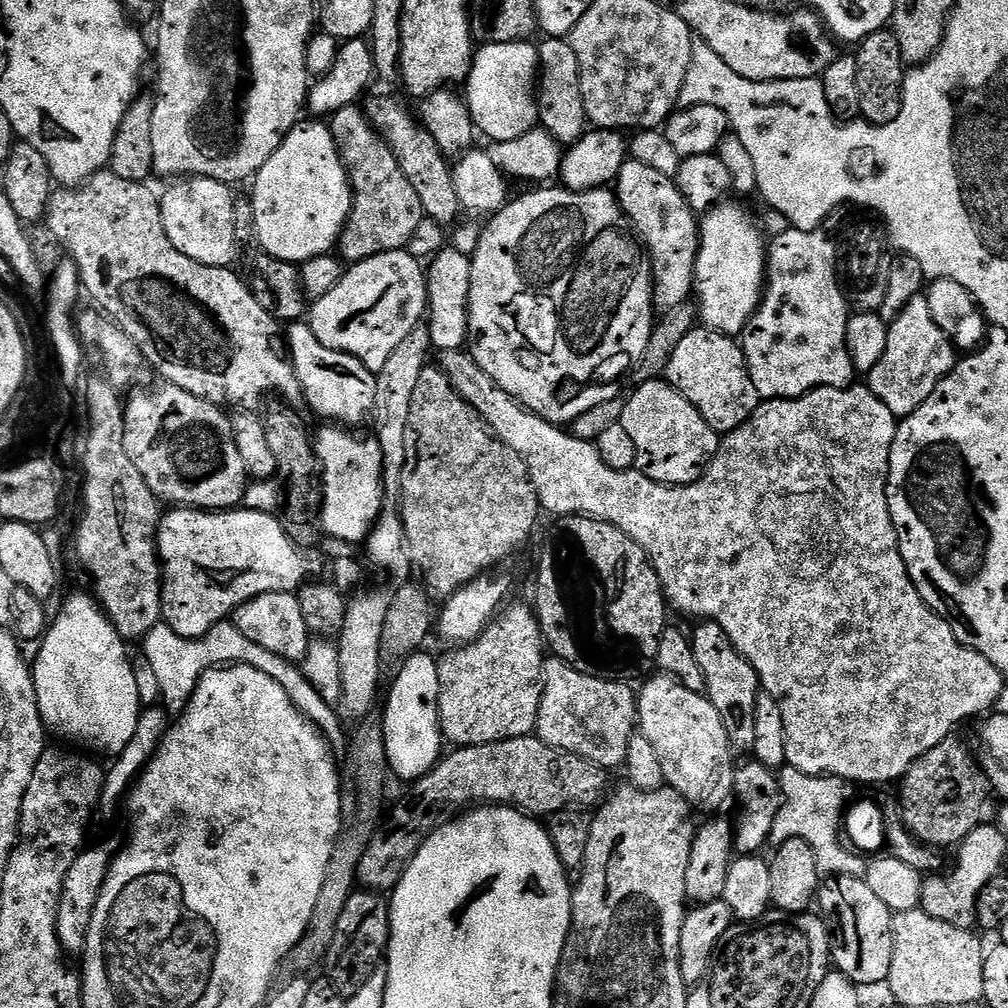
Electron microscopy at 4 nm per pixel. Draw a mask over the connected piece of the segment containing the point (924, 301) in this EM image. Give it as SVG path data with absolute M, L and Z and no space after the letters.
M927 295L910 298L902 314L888 325L886 352L872 372L867 373L867 387L879 400L886 402L897 418L914 414L914 410L934 394L938 382L950 375L958 363L958 355L948 340L951 340L949 333L943 332L930 314Z

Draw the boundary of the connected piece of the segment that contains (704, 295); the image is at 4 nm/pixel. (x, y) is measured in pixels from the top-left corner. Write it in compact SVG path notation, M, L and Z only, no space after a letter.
M725 202L717 204L700 220L700 249L696 259L695 299L698 301L698 316L703 327L713 328L724 336L739 337L750 318L756 313L766 287L766 237L761 225L752 221L752 216L740 204Z

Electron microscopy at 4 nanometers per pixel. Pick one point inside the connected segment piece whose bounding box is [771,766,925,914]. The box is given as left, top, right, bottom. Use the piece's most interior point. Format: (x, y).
(810, 807)

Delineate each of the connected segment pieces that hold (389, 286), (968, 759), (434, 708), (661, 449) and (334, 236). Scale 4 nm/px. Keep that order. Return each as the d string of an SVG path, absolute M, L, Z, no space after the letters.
M401 250L374 254L374 258L366 258L362 262L351 265L343 273L337 285L311 305L310 323L318 342L322 342L322 346L330 346L330 350L350 354L358 358L362 366L377 373L382 370L382 366L386 366L390 354L394 354L394 349L402 342L402 338L406 338L410 330L421 327L427 310L428 278L425 265L415 260L408 251Z
M956 734L947 736L934 750L922 754L898 784L900 816L905 826L916 835L913 837L919 843L936 850L945 850L951 844L959 846L979 828L990 797L988 775L973 749L971 752L958 737Z
M420 650L399 665L400 673L388 692L388 705L384 708L382 723L385 736L386 758L393 777L401 776L407 782L415 782L442 758L440 744L440 666Z
M667 379L645 380L639 386L641 388L632 397L624 400L624 413L619 422L634 442L639 471L645 472L654 482L669 486L683 486L699 480L720 448L721 437L709 426L706 418L698 414L696 407L672 388Z
M301 119L288 131L278 150L256 173L256 185L250 193L261 249L297 266L315 256L329 255L337 247L352 209L348 170L336 149L331 127L309 119Z

